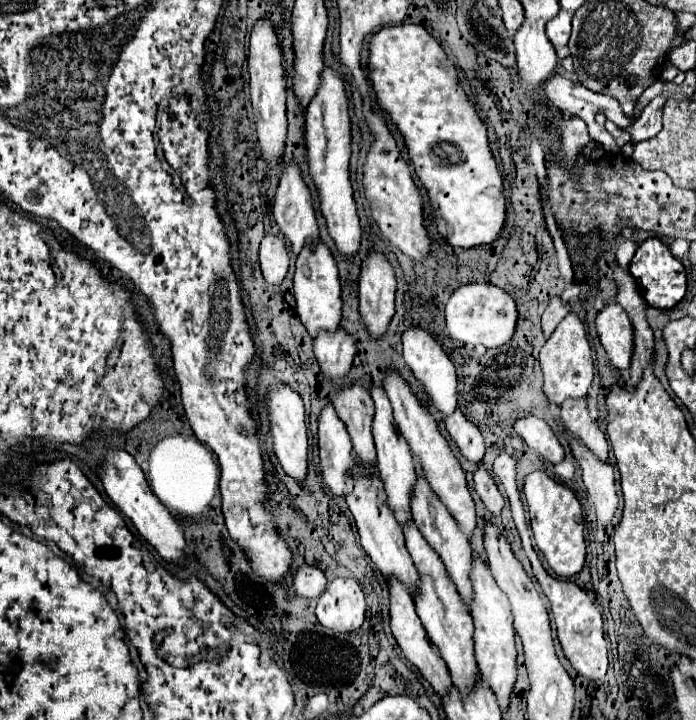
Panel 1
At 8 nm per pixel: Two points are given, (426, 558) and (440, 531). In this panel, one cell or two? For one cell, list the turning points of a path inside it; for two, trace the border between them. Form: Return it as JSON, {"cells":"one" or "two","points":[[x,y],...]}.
{"cells":"two","points":[[412,519],[419,527],[425,540],[431,545],[431,548],[443,559],[443,564],[451,580],[455,583],[456,589],[469,607]]}

